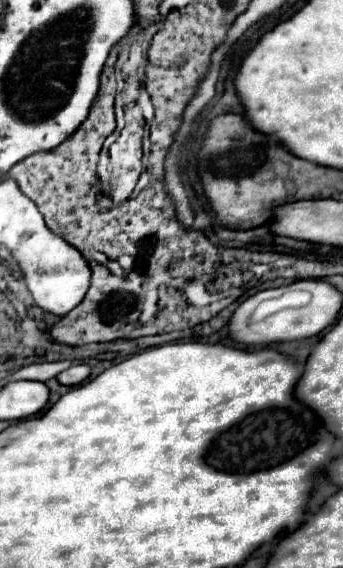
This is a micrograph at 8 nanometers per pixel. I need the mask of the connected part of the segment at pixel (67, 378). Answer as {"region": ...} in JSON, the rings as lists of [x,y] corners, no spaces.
{"region":[[[75,364],[63,372],[59,372],[57,382],[63,386],[77,386],[89,378],[89,366],[87,364]]]}

